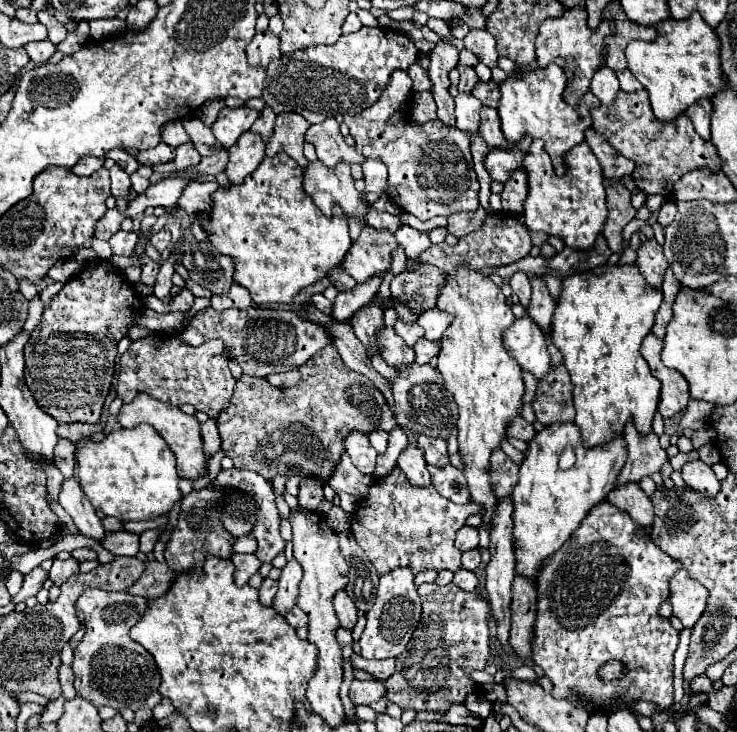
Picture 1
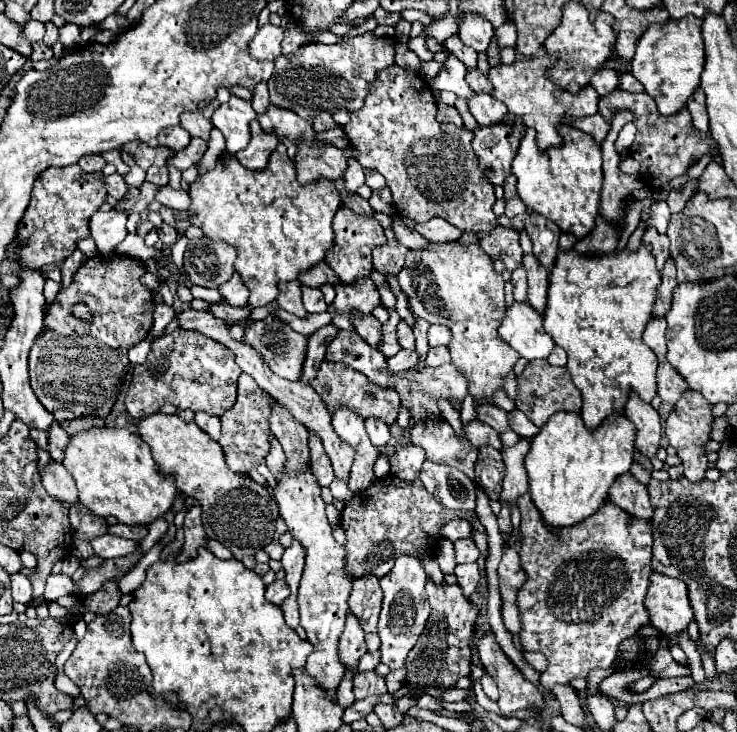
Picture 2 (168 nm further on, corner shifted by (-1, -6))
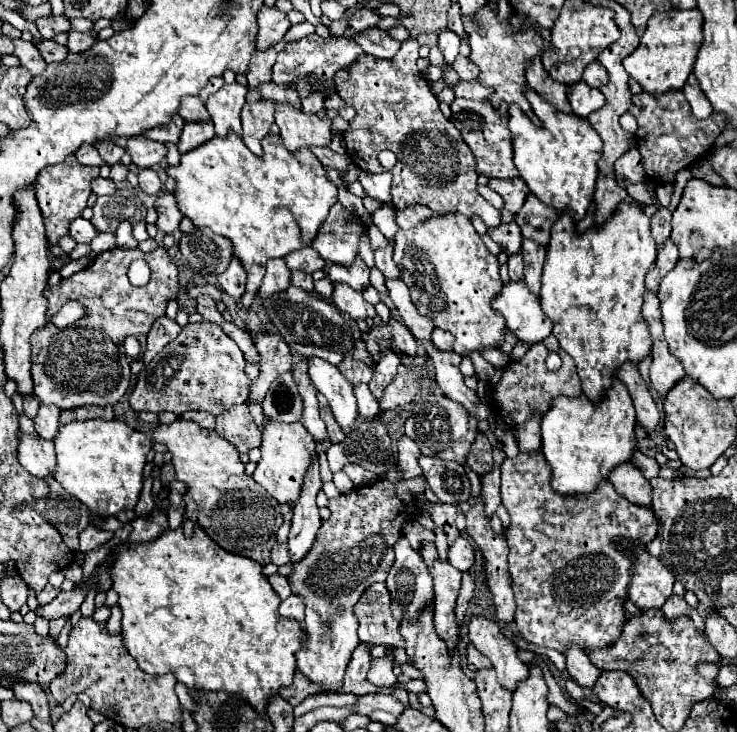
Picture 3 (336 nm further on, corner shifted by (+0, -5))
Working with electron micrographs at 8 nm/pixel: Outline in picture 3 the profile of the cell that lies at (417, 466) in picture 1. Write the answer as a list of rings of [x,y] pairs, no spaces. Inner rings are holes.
[[[401,437],[397,443],[397,471],[403,475],[403,479],[413,479],[421,475],[421,467],[419,467],[419,457],[421,451],[415,445],[415,441],[411,441],[409,437]]]

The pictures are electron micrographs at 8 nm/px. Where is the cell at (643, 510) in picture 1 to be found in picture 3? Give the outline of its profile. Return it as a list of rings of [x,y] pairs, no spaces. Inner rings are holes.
[[[633,463],[619,465],[609,481],[613,483],[615,491],[627,501],[641,507],[651,507],[651,485]]]

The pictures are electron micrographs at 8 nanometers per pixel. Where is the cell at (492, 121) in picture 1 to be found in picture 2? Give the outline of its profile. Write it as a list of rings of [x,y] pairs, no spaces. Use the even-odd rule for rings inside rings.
[[[478,92],[478,94],[472,96],[472,100],[468,100],[468,110],[470,110],[470,114],[476,118],[476,122],[480,126],[502,124],[504,114],[508,112],[504,108],[504,104],[500,104],[500,100],[496,100],[490,94],[484,94],[484,92]]]

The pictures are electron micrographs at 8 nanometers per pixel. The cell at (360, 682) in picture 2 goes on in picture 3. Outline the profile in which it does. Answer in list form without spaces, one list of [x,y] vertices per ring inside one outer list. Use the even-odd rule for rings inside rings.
[[[373,659],[371,669],[367,673],[367,681],[377,687],[393,687],[397,677],[393,675],[393,665],[389,659]]]

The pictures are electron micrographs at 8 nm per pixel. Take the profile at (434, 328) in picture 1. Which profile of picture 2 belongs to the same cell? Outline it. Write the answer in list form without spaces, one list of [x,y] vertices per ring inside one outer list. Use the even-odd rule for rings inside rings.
[[[430,326],[428,330],[428,346],[448,346],[450,330],[446,326]]]

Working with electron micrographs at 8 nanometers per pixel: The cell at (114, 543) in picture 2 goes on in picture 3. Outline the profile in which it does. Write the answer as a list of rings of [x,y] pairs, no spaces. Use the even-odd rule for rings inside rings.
[[[87,527],[81,535],[81,551],[83,553],[89,553],[89,551],[95,551],[99,547],[103,547],[107,541],[113,539],[113,533],[111,531],[103,531],[103,529],[95,529],[95,527]]]

